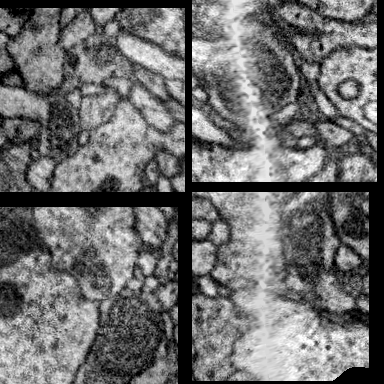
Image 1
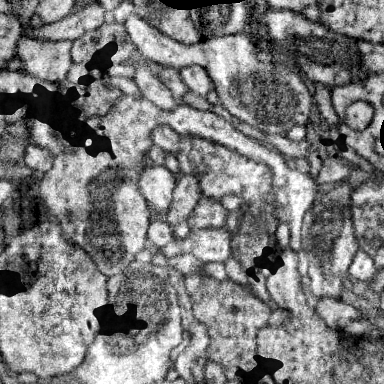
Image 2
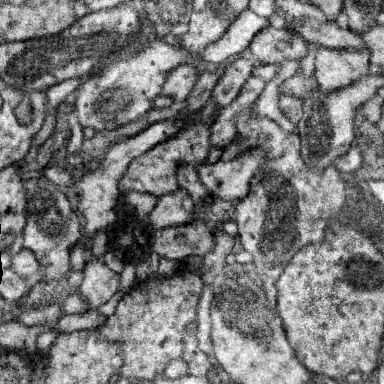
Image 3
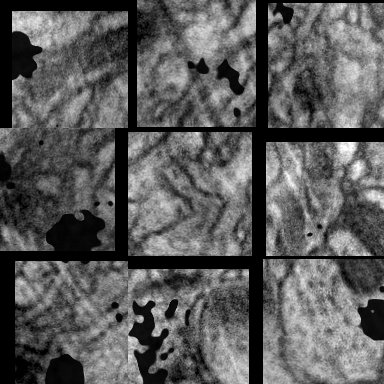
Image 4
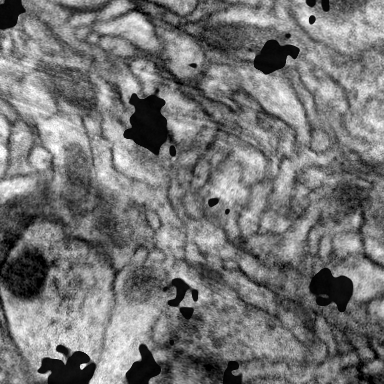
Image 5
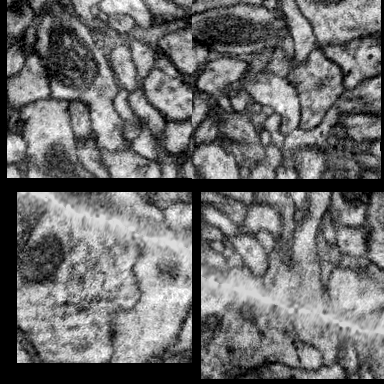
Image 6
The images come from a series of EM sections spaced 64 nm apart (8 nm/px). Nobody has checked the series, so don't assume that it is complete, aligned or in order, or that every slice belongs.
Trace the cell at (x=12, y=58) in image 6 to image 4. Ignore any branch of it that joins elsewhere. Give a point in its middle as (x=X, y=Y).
(x=352, y=40)

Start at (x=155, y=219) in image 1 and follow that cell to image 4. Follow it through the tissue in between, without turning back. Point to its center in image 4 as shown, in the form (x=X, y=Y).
(x=230, y=182)

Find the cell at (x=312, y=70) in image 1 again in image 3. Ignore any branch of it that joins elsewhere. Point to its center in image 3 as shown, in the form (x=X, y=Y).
(x=49, y=122)

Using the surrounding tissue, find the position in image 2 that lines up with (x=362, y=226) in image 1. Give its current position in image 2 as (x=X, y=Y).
(x=377, y=236)

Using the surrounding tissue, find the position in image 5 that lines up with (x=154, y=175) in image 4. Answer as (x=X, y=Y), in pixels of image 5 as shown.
(x=232, y=157)

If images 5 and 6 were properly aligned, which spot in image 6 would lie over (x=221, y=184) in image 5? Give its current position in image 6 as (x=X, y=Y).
(x=206, y=170)

